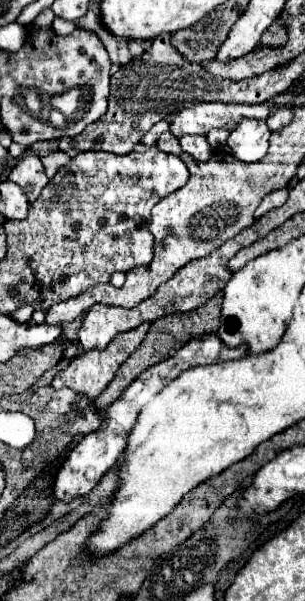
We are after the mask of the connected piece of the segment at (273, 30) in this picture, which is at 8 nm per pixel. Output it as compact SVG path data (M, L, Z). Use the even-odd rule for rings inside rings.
M273 21L271 27L263 33L259 45L261 47L279 47L279 45L285 45L287 37L285 37L285 27L279 25L279 21Z

